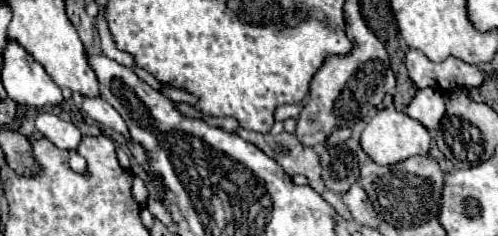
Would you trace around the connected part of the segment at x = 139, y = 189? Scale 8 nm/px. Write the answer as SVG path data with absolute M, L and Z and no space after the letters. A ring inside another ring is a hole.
M134 176L132 192L134 192L134 198L136 198L140 204L144 204L144 206L146 206L146 202L148 202L148 188L144 186L144 182L142 182L138 176Z

